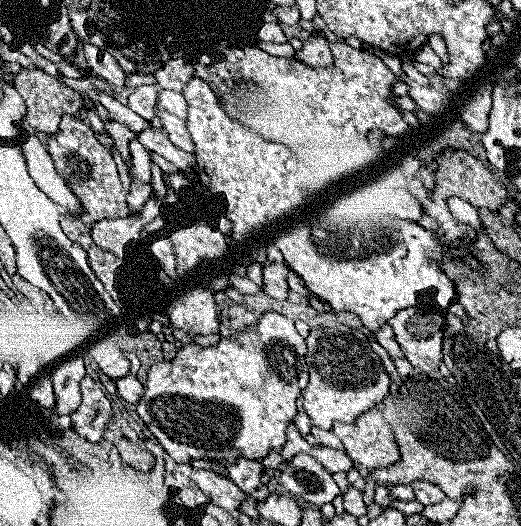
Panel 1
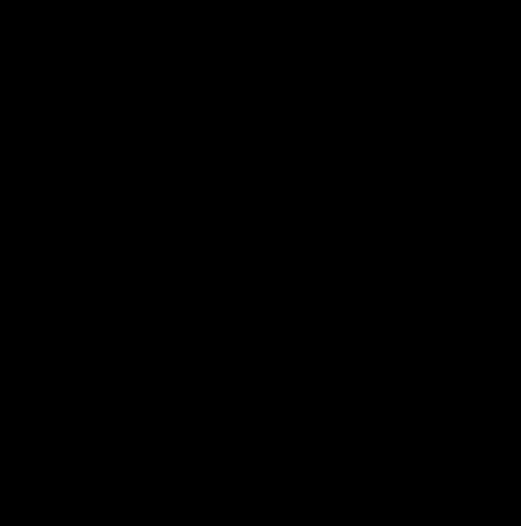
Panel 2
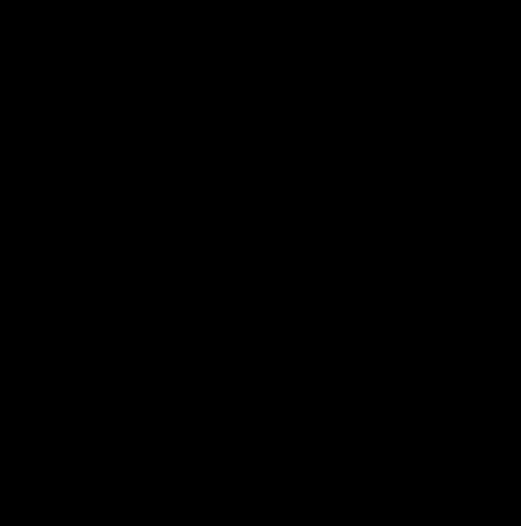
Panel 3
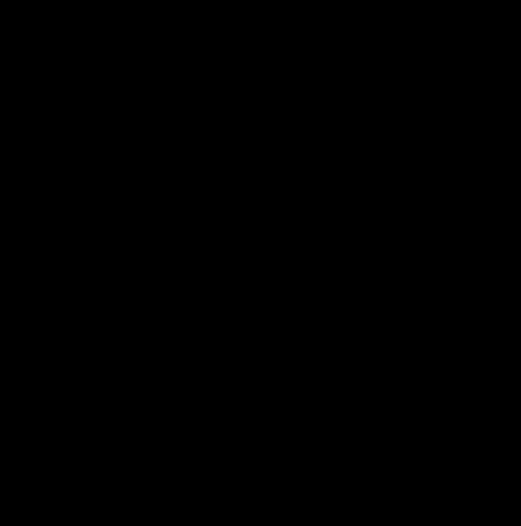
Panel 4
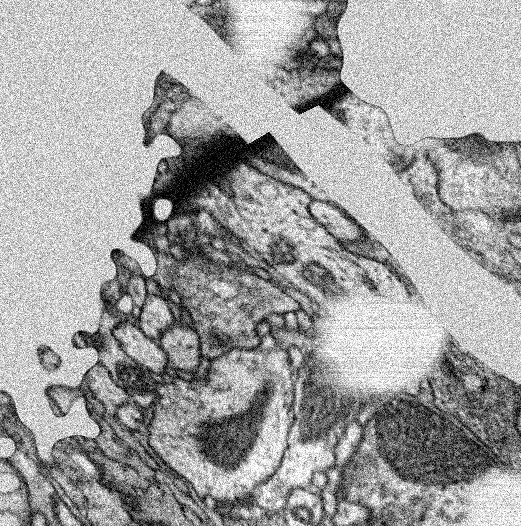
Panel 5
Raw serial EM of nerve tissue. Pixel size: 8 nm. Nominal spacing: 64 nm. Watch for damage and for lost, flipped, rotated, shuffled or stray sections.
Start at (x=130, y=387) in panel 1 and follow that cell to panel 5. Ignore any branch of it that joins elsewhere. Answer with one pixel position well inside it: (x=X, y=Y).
(x=130, y=416)

